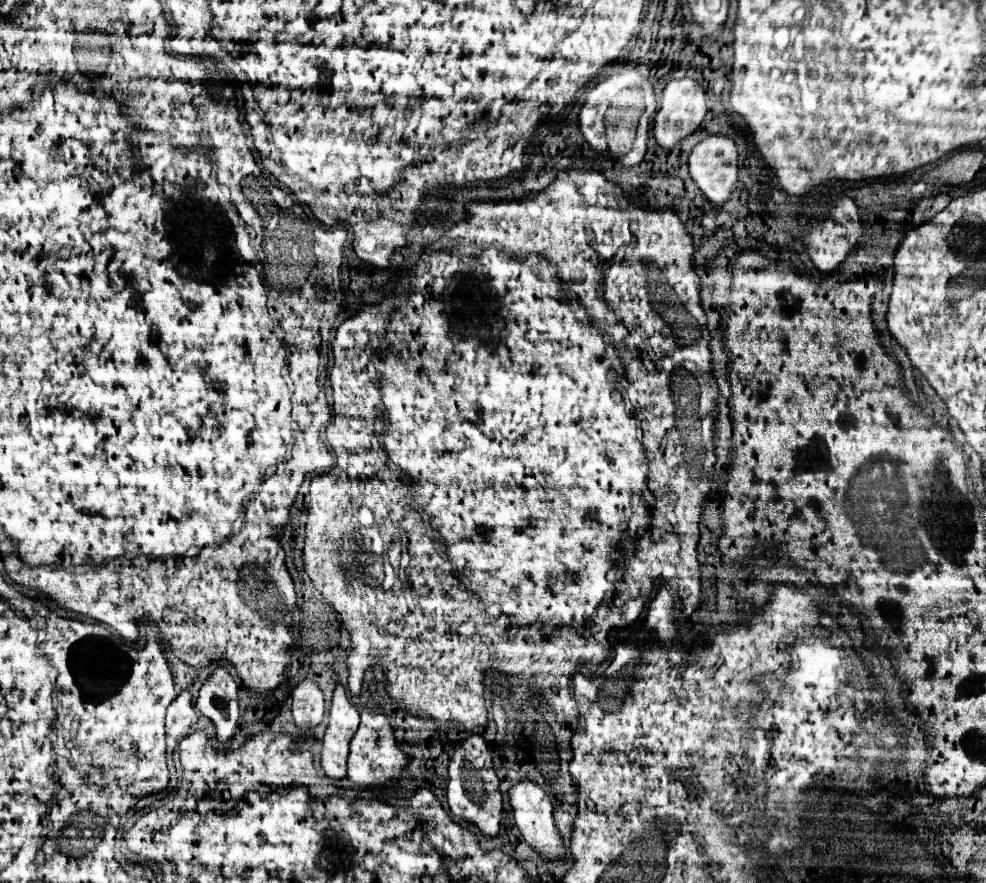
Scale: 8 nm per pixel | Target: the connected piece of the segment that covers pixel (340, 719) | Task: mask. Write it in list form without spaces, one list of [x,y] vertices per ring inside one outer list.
[[[339,684],[333,694],[321,750],[321,768],[329,778],[339,780],[347,776],[349,744],[357,728],[359,728],[359,712],[349,702],[345,688]]]

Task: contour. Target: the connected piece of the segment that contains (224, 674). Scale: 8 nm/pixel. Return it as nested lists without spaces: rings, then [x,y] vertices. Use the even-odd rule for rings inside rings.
[[[219,666],[207,678],[207,682],[199,690],[197,708],[203,716],[207,716],[217,728],[217,740],[227,742],[235,736],[237,720],[239,720],[239,704],[237,704],[237,684],[227,668]]]

